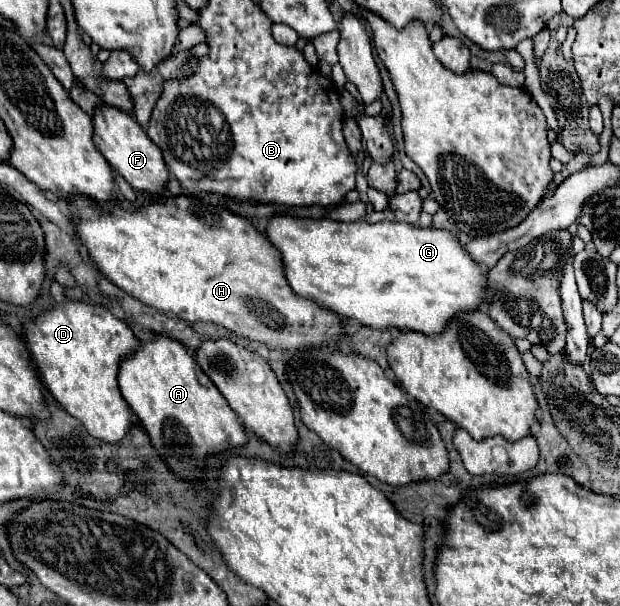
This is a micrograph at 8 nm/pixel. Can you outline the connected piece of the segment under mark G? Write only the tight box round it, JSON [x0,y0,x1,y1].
[265,215,485,335]

